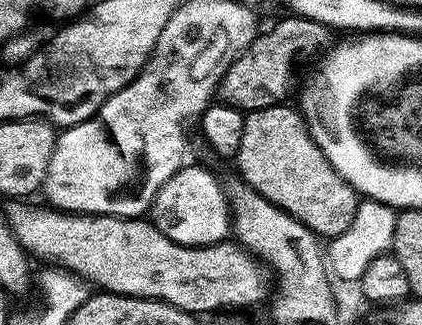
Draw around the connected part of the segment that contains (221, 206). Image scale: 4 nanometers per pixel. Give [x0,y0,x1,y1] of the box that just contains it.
[151,168,231,245]

